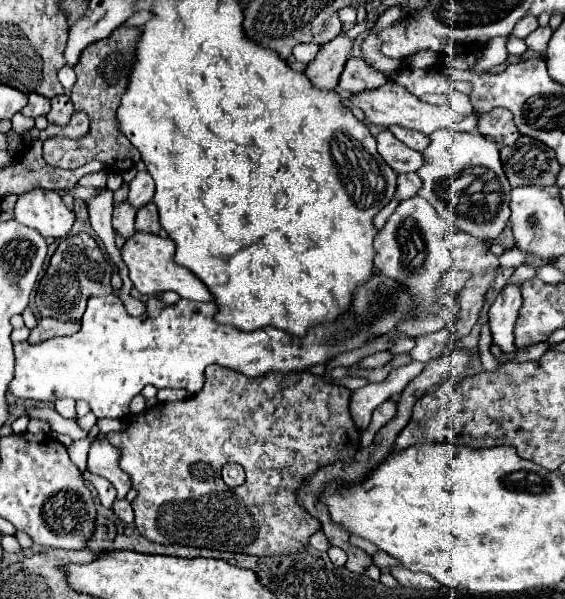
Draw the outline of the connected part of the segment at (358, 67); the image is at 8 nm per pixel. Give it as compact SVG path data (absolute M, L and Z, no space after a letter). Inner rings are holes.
M348 58L348 64L344 66L344 72L340 76L340 88L348 90L348 92L362 92L368 88L378 88L384 86L388 82L388 78L374 70L370 64L366 64L362 58Z

